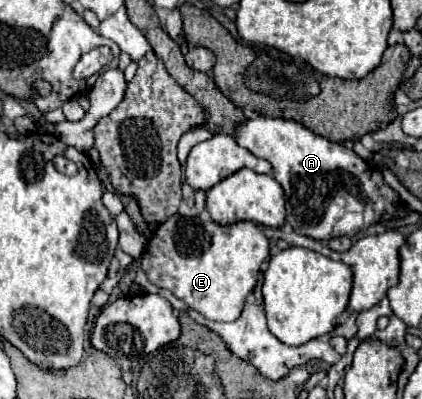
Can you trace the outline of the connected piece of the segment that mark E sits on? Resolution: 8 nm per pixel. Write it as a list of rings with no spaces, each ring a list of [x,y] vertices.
[[[174,214],[162,222],[142,256],[150,282],[168,288],[188,306],[214,322],[232,322],[242,314],[246,296],[256,288],[260,266],[270,258],[270,240],[254,222],[220,226],[212,220]]]

